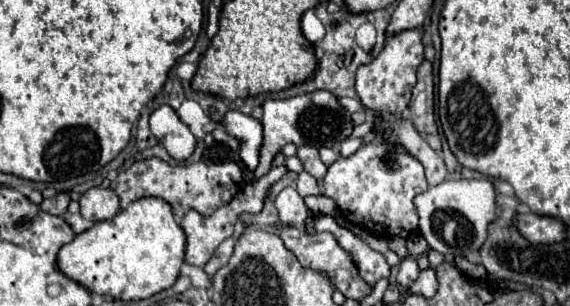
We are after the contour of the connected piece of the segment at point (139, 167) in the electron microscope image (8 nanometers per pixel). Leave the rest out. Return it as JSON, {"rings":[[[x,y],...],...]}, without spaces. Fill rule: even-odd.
{"rings":[[[150,158],[134,162],[128,170],[120,172],[110,188],[120,198],[120,208],[126,208],[130,202],[144,196],[162,198],[172,206],[176,220],[180,222],[184,214],[192,208],[198,210],[202,216],[210,216],[216,208],[228,204],[234,198],[234,194],[242,188],[242,184],[242,172],[236,162],[216,164],[212,160],[200,160],[186,166],[170,166],[158,158]]]}

